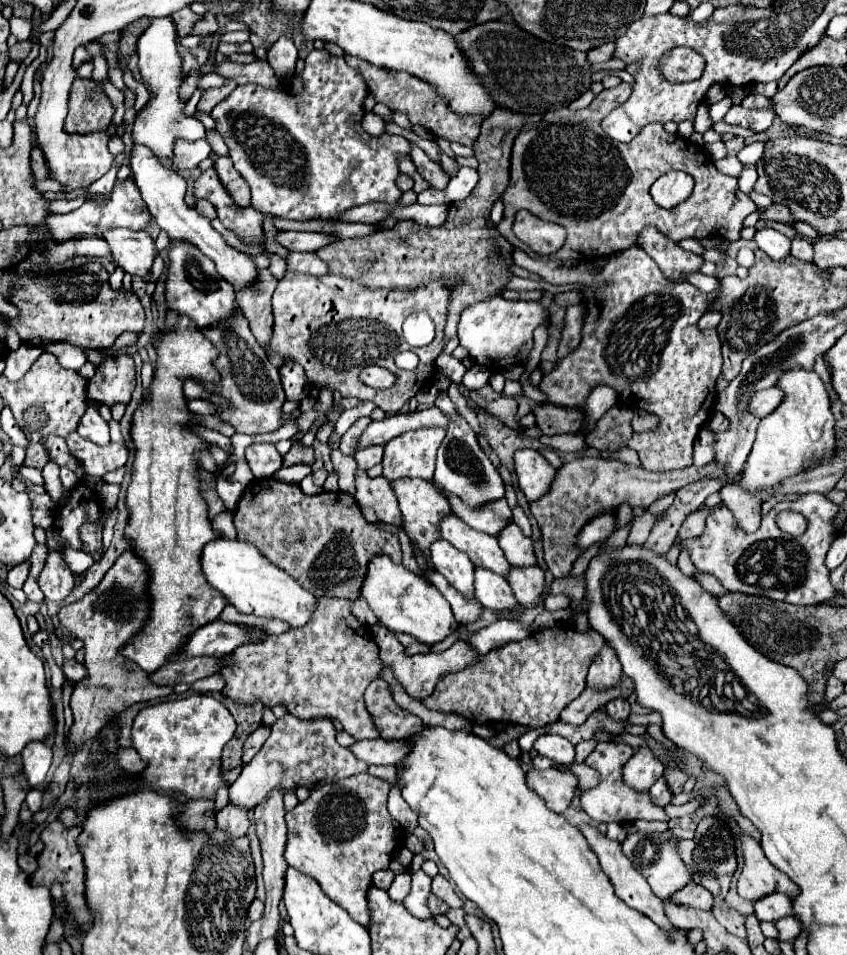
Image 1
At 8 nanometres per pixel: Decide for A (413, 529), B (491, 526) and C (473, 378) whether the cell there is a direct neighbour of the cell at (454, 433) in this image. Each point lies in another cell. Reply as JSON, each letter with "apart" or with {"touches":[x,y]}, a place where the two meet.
{"A":{"touches":[438,486]},"B":{"touches":[470,506]},"C":"apart"}

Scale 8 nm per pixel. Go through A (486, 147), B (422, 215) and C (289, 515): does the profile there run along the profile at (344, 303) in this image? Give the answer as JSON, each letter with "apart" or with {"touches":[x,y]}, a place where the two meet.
{"A":{"touches":[410,288]},"B":"apart","C":"apart"}

